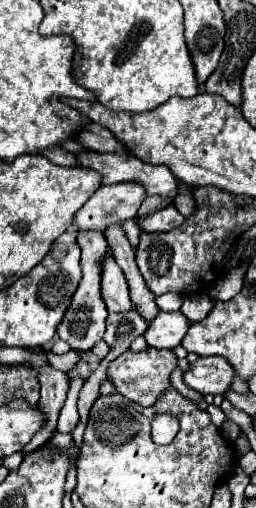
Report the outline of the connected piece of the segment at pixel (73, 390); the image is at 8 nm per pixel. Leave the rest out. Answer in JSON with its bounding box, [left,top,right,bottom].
[57,377,85,433]

